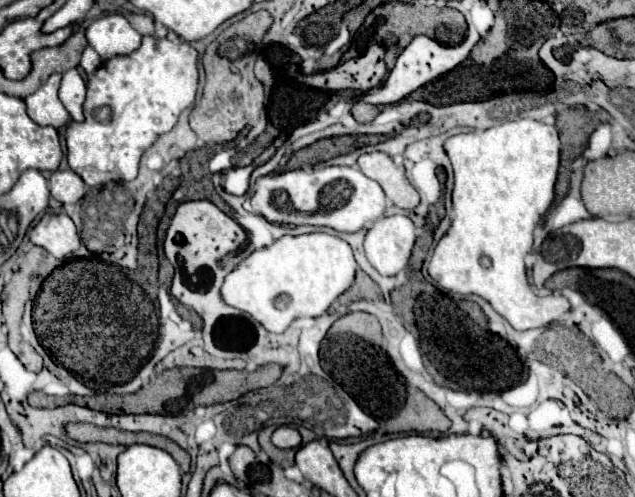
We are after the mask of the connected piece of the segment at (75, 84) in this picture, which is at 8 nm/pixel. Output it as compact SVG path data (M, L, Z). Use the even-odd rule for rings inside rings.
M72 68L62 74L62 84L60 84L60 100L64 108L68 110L70 118L74 122L82 122L82 104L86 100L86 82L84 76L80 74L78 68Z

